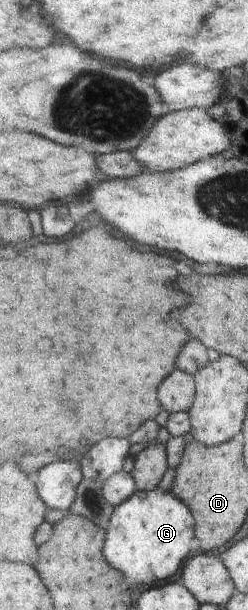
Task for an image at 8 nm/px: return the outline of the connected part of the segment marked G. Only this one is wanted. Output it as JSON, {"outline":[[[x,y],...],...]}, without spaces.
{"outline":[[[138,489],[125,503],[116,507],[107,535],[107,559],[113,567],[119,567],[119,571],[133,577],[137,583],[159,583],[179,573],[183,561],[187,561],[193,551],[191,545],[195,537],[195,515],[185,501],[163,489]]]}

